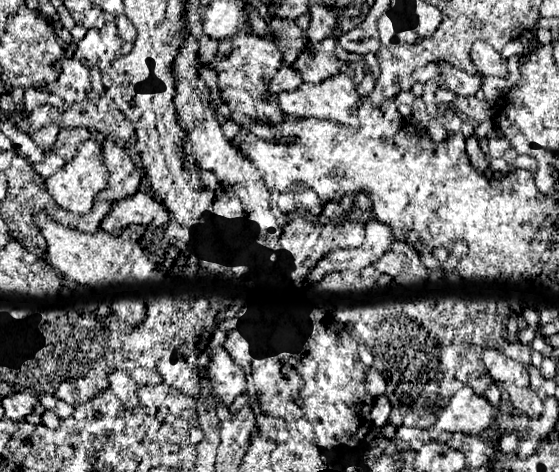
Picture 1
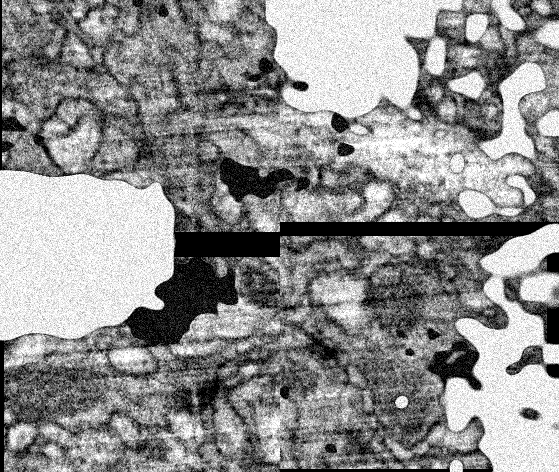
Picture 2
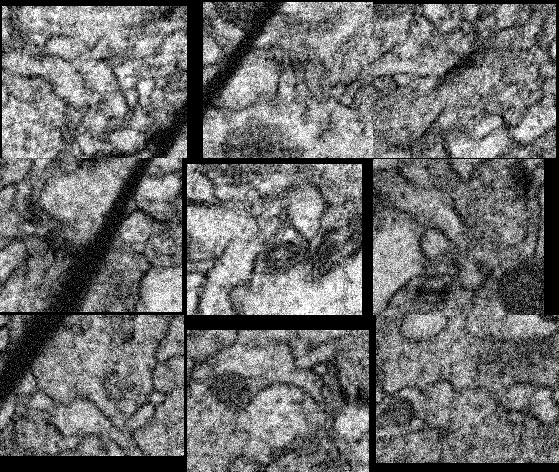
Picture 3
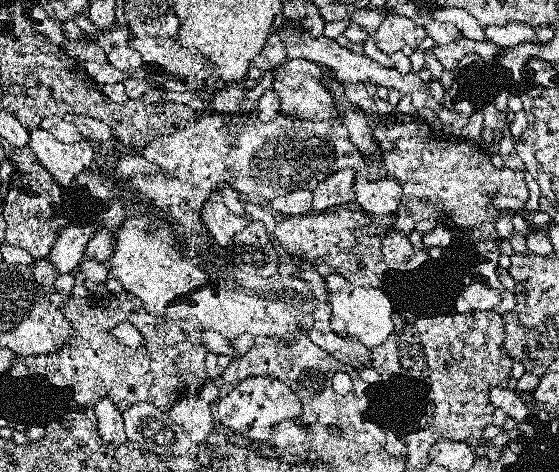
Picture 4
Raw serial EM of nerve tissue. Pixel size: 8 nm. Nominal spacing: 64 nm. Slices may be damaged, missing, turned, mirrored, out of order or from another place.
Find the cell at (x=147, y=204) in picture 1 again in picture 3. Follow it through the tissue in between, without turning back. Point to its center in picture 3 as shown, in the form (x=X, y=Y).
(x=433, y=207)

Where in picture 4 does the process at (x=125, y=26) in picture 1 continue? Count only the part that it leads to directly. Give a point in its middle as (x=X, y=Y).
(x=116, y=43)

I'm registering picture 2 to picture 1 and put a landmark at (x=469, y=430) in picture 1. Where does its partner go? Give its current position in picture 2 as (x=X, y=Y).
(x=457, y=444)

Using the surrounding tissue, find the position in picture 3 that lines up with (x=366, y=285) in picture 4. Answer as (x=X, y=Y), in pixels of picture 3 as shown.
(x=166, y=269)

